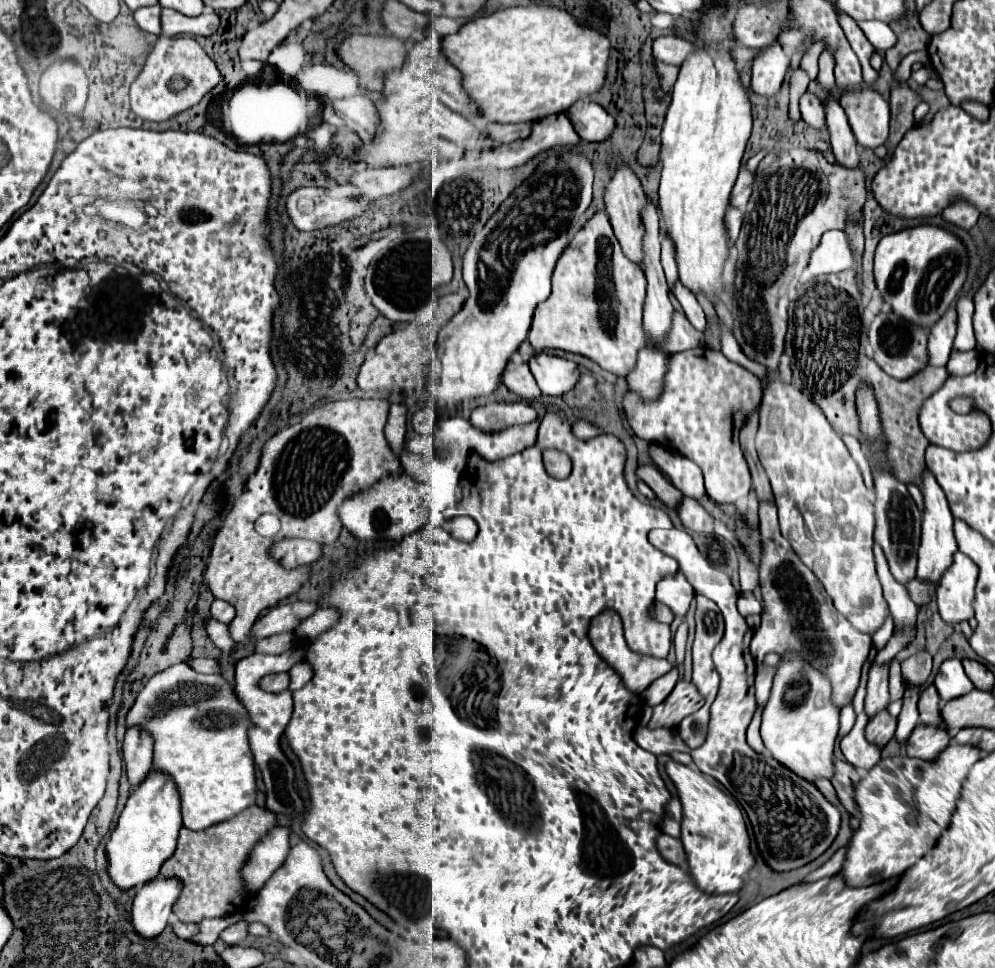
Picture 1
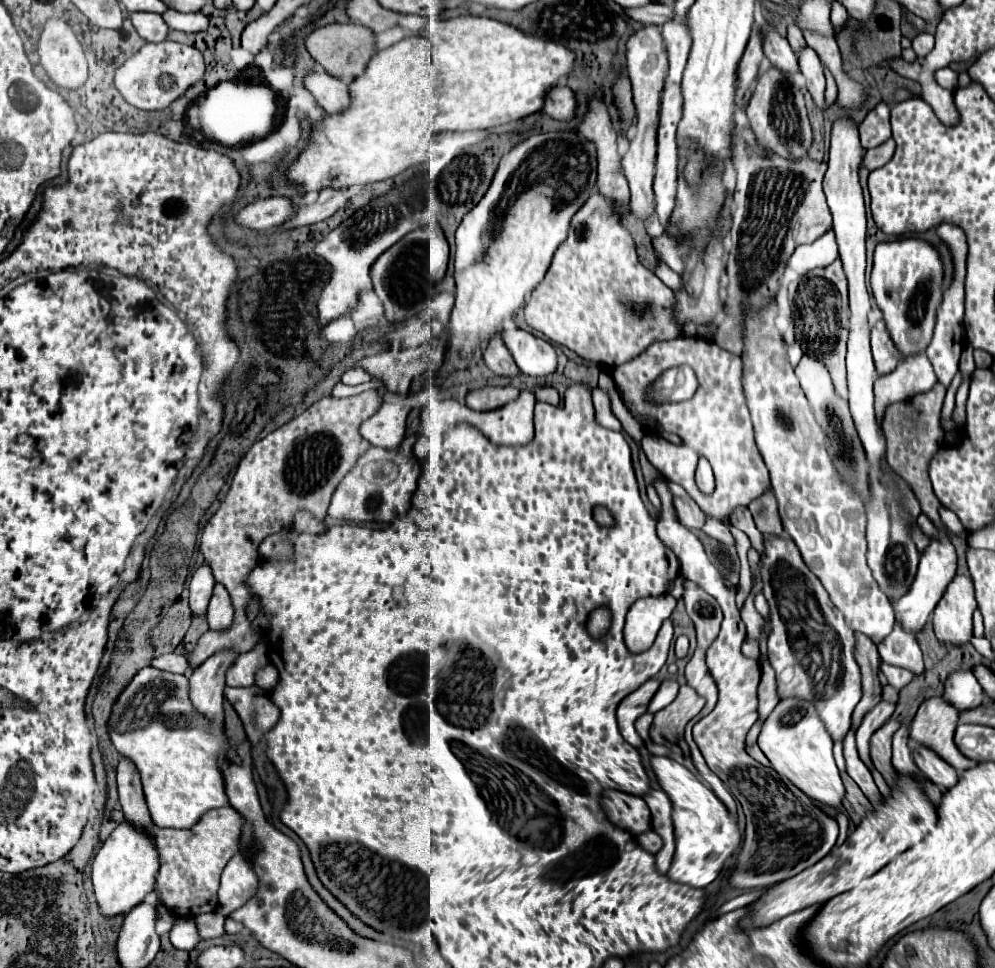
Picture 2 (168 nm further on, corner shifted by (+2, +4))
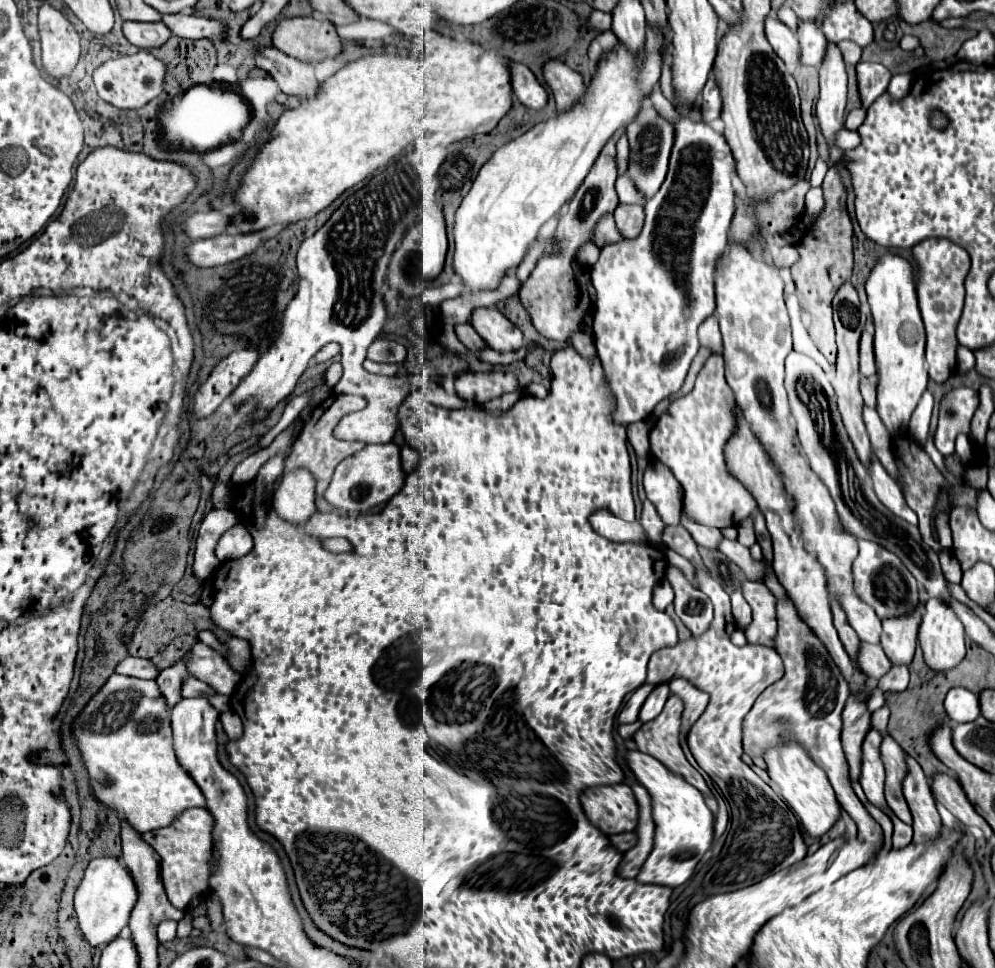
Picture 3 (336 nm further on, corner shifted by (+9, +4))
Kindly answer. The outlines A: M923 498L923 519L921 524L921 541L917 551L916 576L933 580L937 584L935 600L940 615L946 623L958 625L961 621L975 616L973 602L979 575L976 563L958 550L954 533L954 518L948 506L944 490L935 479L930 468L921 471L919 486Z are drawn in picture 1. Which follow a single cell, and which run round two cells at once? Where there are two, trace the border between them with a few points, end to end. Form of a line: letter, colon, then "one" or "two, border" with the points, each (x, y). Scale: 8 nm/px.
A: two, border (959, 550), (952, 556), (952, 560), (941, 574), (938, 584)

